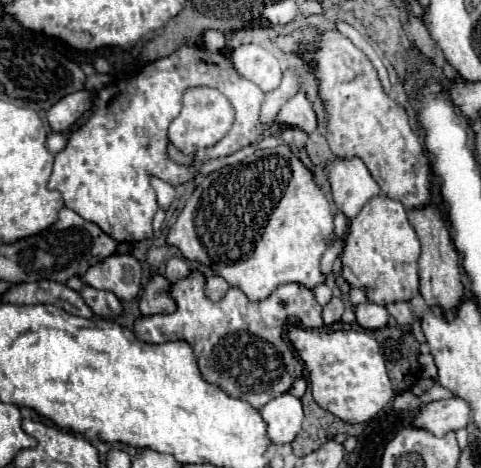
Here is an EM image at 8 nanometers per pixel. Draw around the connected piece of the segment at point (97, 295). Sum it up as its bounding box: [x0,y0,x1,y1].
[80,287,122,319]

